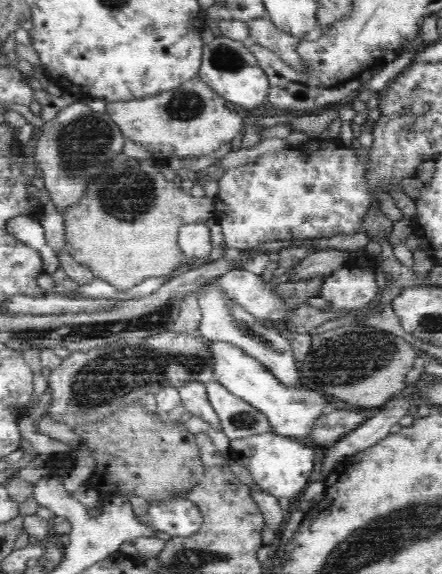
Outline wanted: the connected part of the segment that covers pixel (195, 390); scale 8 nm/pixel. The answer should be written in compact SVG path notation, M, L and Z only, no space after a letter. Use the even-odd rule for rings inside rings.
M191 381L191 383L186 383L180 387L179 394L186 411L190 411L194 416L206 420L206 423L214 429L221 429L222 431L219 417L216 415L215 409L212 409L208 399L205 384Z

